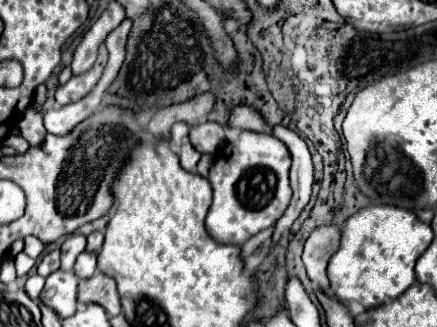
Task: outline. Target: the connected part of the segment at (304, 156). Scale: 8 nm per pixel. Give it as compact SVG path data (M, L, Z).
M282 125L274 127L274 137L280 139L292 155L290 183L292 183L294 197L292 197L288 209L284 211L282 219L276 223L276 231L272 235L272 245L292 227L292 223L296 221L296 217L300 215L304 205L308 203L312 183L314 183L314 167L312 167L312 157L310 157L310 151L306 147L306 141L300 135L296 135L294 131L290 131L288 127L282 127Z

